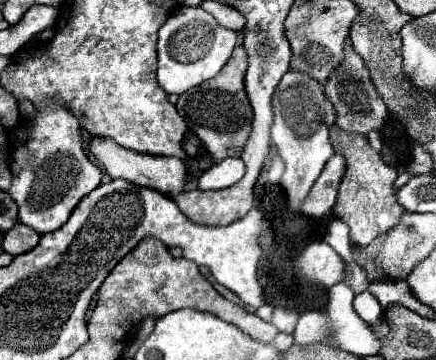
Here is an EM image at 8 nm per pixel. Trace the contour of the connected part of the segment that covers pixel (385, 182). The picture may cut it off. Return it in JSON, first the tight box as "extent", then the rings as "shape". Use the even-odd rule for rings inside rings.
{"extent":[330,126,406,248],"shape":[[[332,126],[330,142],[334,144],[336,152],[346,156],[346,174],[340,184],[338,202],[334,206],[334,216],[348,224],[350,240],[354,246],[358,248],[370,246],[376,236],[392,230],[400,222],[402,214],[406,212],[396,200],[396,190],[394,190],[396,170],[386,166],[380,154],[372,150],[368,140],[358,138],[358,134],[346,134],[338,126]]]}

